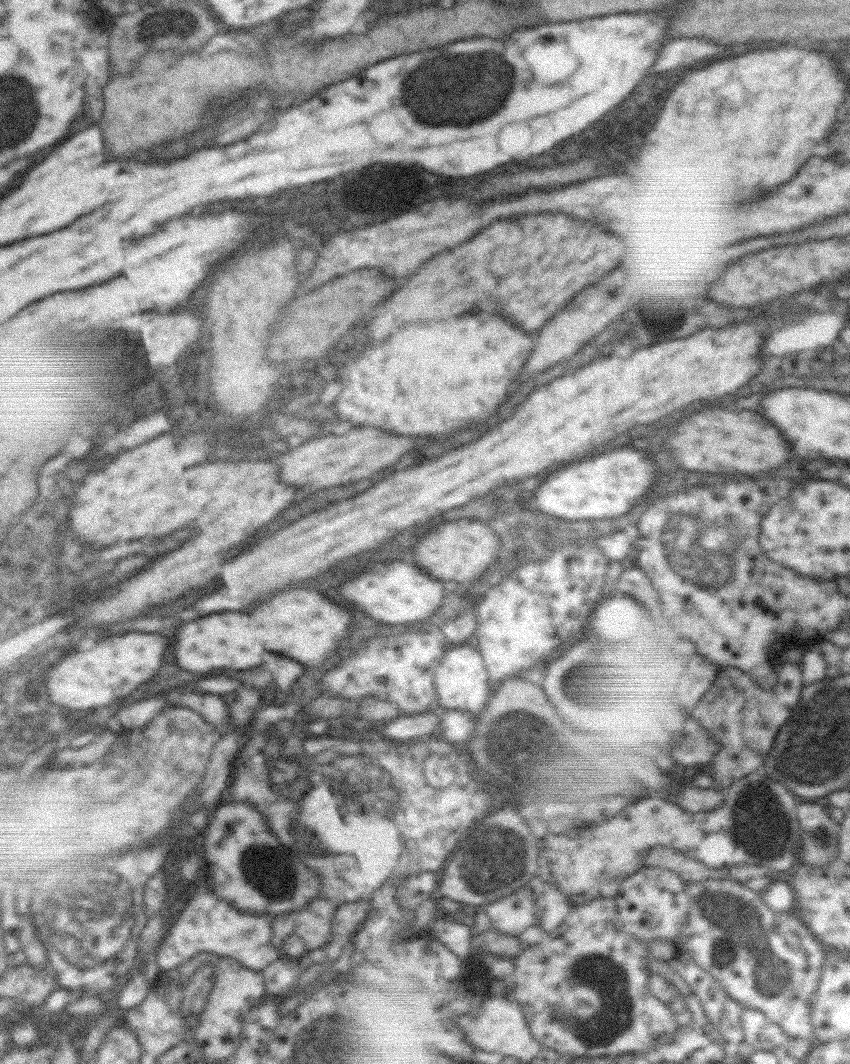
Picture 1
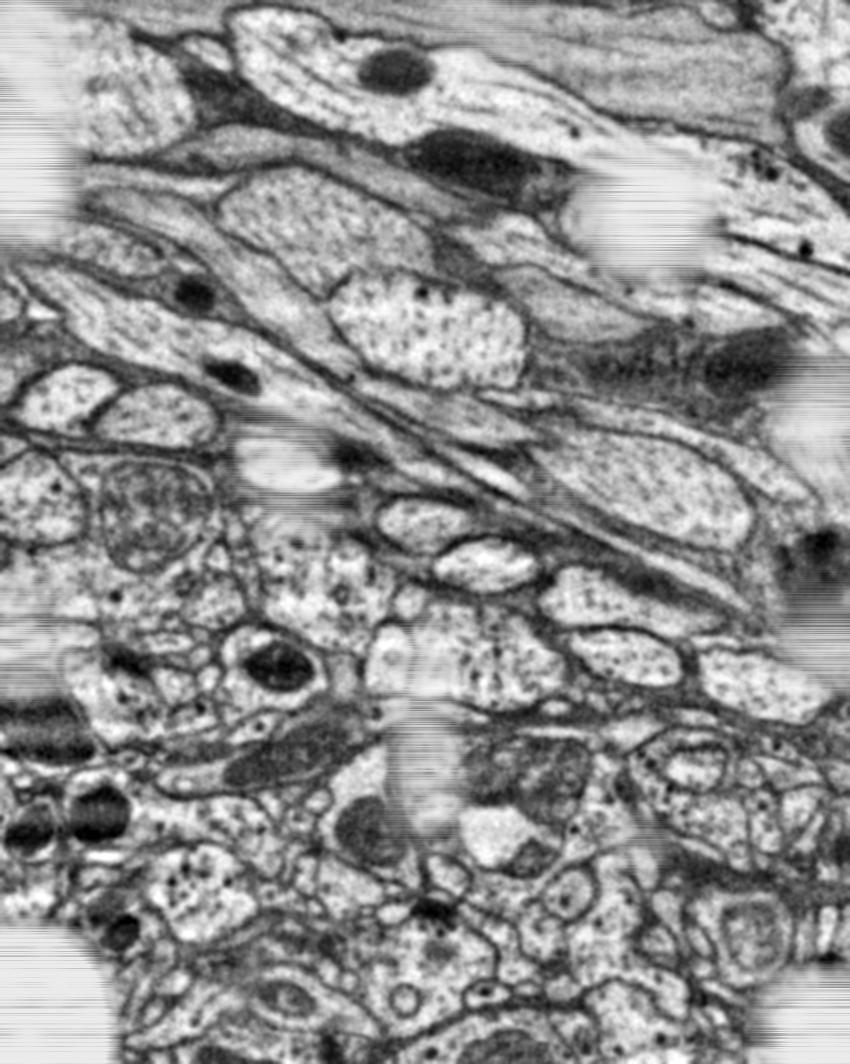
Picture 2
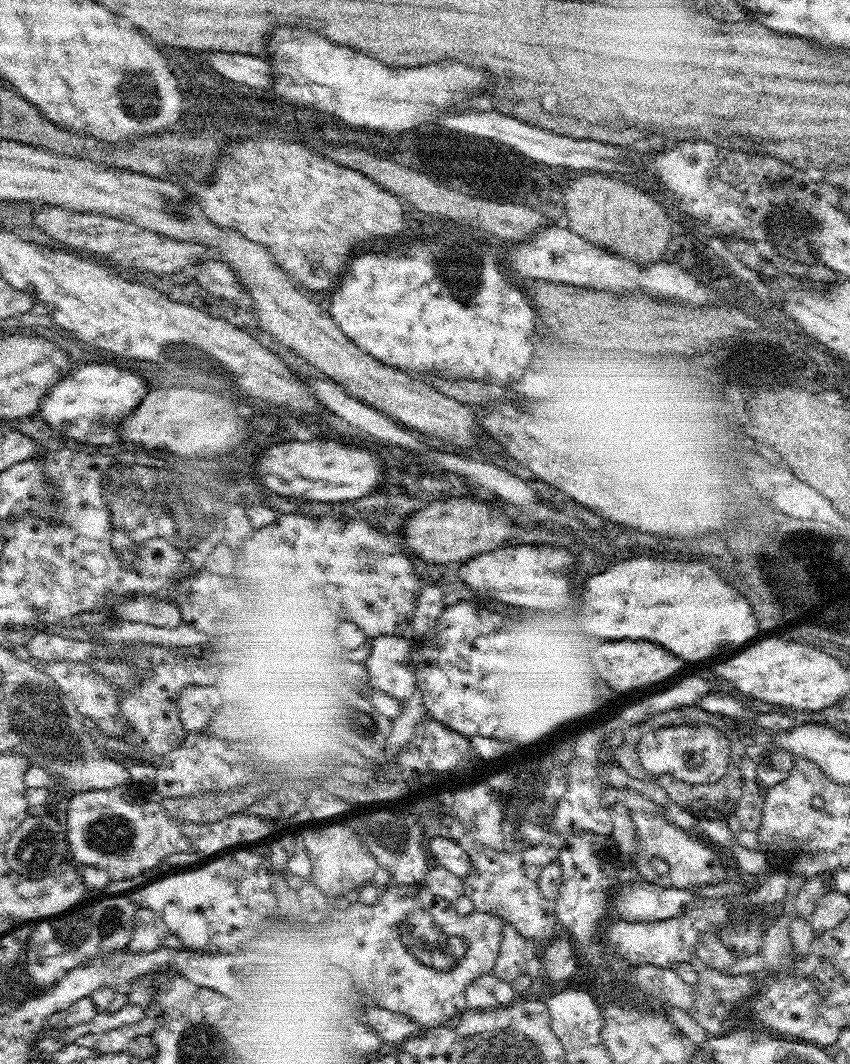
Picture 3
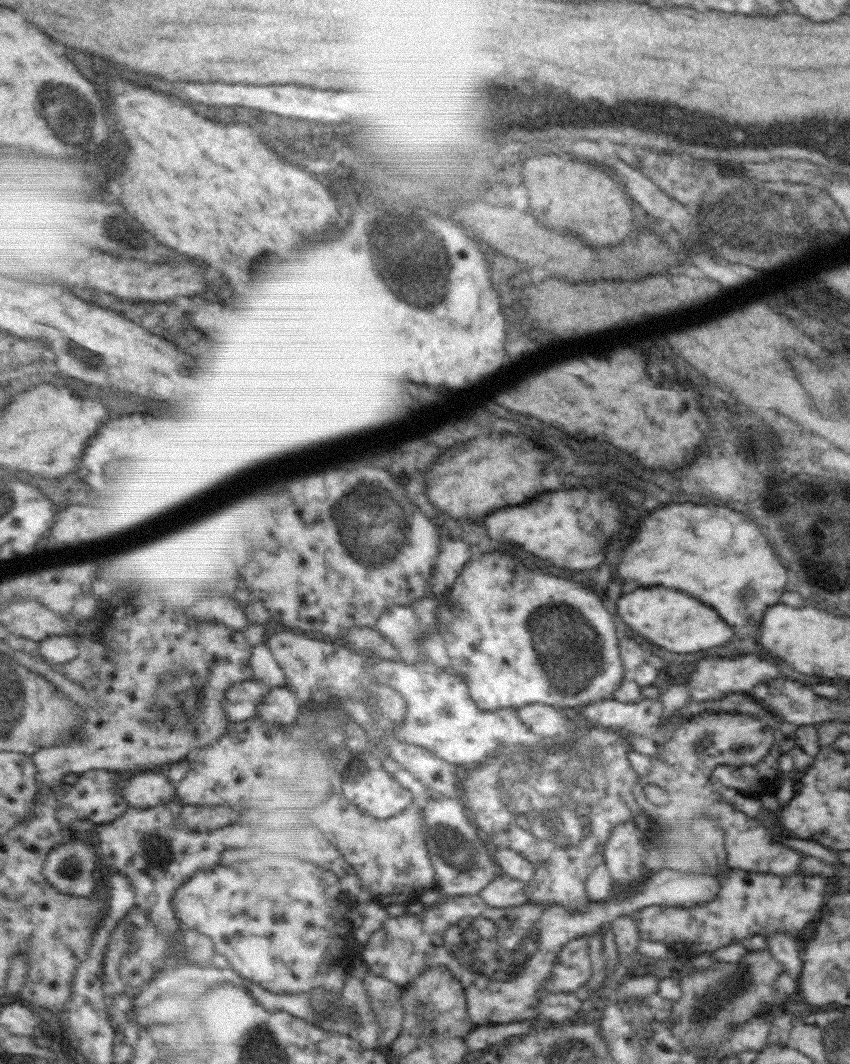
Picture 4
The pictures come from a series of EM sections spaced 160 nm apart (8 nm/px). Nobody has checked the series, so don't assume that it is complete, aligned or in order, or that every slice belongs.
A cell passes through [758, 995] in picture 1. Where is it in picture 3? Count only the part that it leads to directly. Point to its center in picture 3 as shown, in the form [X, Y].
[88, 918]

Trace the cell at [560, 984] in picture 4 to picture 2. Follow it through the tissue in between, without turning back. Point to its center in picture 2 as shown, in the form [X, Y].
[513, 968]

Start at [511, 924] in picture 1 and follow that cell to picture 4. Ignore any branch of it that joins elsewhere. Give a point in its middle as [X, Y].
[390, 856]

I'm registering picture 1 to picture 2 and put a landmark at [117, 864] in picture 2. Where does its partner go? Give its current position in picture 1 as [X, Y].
[739, 883]

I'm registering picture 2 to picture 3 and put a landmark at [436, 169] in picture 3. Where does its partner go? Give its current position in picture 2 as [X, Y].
[434, 165]

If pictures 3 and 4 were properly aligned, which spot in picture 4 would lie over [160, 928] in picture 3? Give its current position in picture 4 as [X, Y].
[218, 957]

